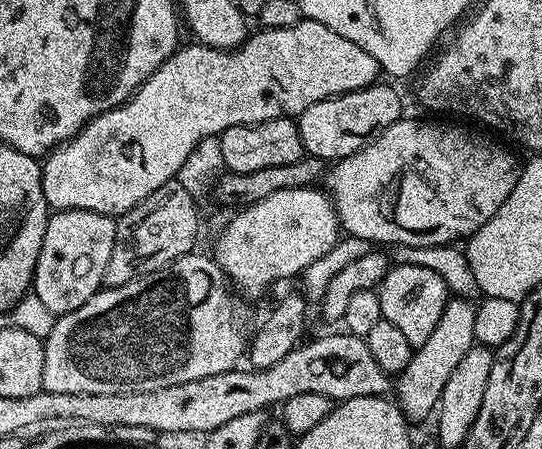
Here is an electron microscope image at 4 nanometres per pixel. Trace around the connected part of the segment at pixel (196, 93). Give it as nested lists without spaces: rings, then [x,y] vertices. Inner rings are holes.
[[[301,18],[298,23],[290,28],[266,28],[256,29],[256,32],[249,34],[239,47],[231,49],[221,49],[219,47],[205,47],[199,41],[192,41],[189,47],[181,46],[167,61],[156,70],[141,87],[133,93],[132,98],[122,104],[121,107],[110,109],[98,117],[94,117],[84,126],[74,138],[69,139],[67,143],[62,143],[58,147],[52,148],[48,152],[42,163],[40,173],[40,184],[44,190],[44,196],[52,211],[65,211],[66,209],[90,209],[94,213],[106,213],[113,217],[125,215],[130,209],[134,209],[150,193],[154,193],[162,185],[173,182],[176,174],[186,161],[187,155],[191,152],[200,139],[219,137],[226,129],[234,125],[246,125],[247,123],[261,123],[271,119],[282,119],[285,117],[299,117],[310,105],[314,105],[323,99],[331,99],[333,95],[345,95],[351,91],[357,91],[363,87],[370,87],[381,78],[380,63],[362,49],[362,45],[354,45],[354,41],[346,41],[346,37],[338,37],[334,29],[326,29],[313,19]]]

